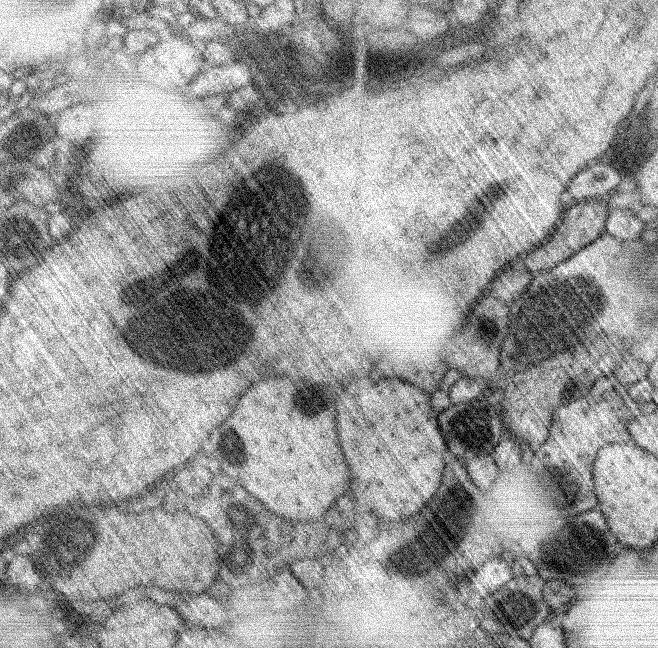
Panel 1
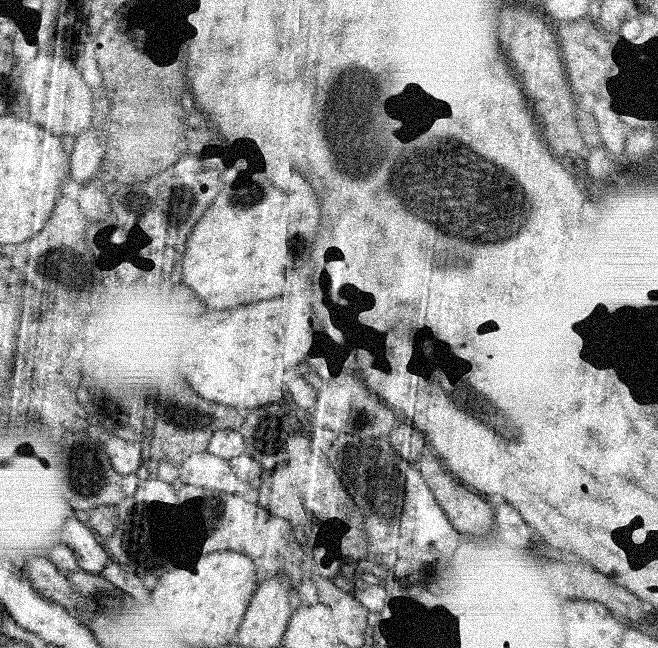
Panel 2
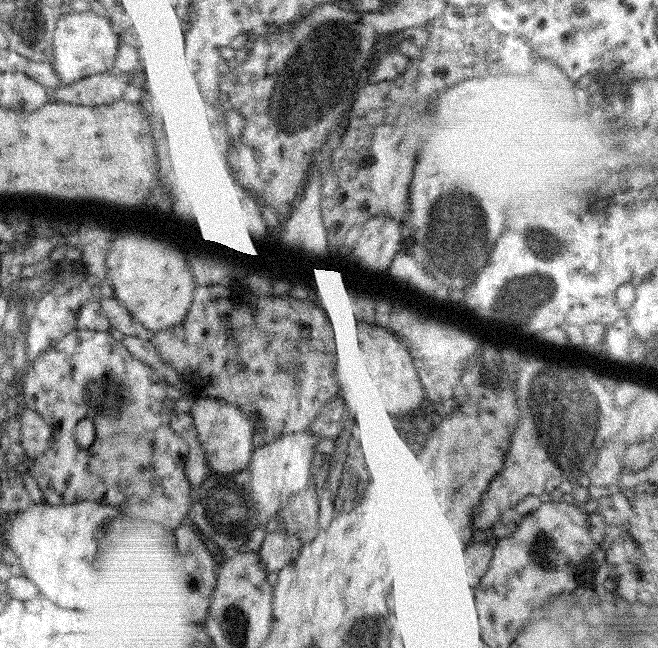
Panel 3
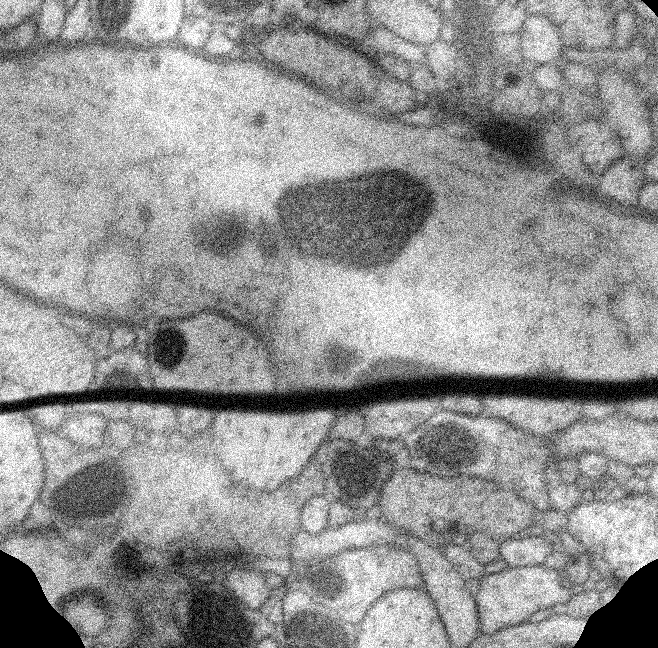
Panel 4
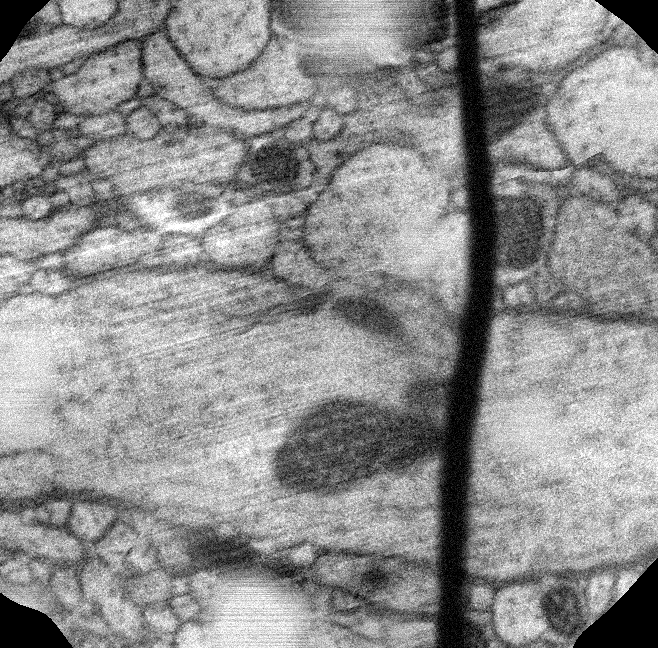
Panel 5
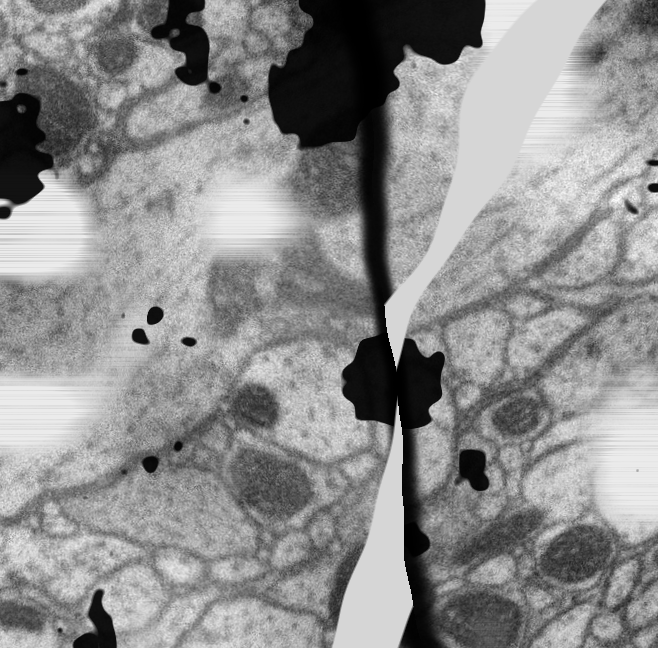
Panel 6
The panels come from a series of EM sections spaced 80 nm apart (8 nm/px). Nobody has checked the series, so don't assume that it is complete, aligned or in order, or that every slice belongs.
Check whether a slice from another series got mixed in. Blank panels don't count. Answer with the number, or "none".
3

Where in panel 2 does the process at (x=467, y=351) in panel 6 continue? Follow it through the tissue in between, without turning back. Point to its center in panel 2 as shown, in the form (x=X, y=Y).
(x=345, y=406)

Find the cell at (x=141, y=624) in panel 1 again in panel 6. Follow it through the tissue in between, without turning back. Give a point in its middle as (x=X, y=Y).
(x=119, y=604)

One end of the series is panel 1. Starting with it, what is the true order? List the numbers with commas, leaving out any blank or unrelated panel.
1, 2, 4, 5, 6

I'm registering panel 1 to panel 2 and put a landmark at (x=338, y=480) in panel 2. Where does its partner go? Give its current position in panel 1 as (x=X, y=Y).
(x=544, y=356)

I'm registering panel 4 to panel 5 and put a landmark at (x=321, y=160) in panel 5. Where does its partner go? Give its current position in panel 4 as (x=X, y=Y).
(x=317, y=472)

